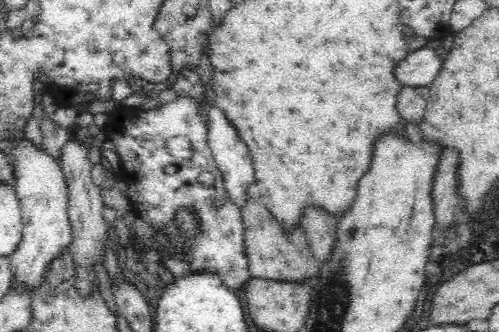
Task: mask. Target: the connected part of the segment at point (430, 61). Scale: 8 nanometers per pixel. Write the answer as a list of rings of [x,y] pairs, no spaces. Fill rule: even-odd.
[[[423,47],[411,52],[405,60],[397,62],[395,78],[403,87],[428,87],[429,82],[439,74],[443,62],[437,58],[435,50]]]

